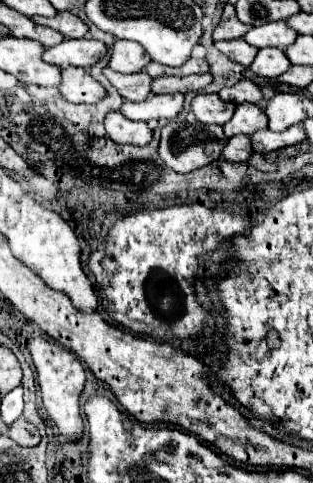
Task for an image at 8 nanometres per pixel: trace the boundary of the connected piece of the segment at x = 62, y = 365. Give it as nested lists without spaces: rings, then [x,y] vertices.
[[[41,337],[33,339],[31,355],[33,355],[33,363],[37,367],[37,379],[39,379],[39,387],[41,387],[43,407],[47,409],[49,417],[57,423],[61,435],[67,441],[71,441],[71,443],[81,441],[83,419],[79,413],[79,395],[85,385],[85,371],[83,371],[81,361],[69,349],[65,349],[61,345],[53,345]]]

